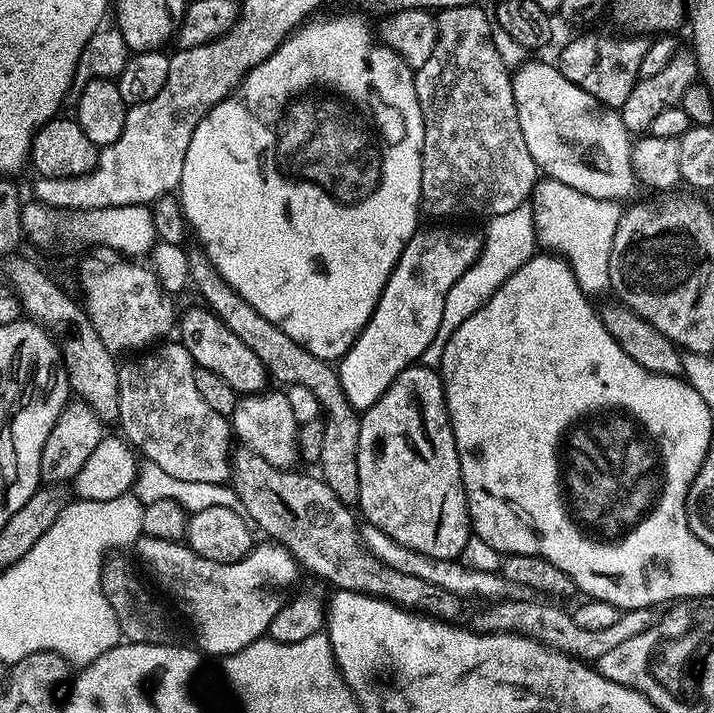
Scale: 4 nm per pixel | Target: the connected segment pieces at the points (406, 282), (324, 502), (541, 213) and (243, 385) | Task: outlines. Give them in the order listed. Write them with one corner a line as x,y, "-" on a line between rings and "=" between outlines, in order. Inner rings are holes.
448,228
418,230
406,242
374,314
362,331
357,332
350,350
338,361
342,390
350,407
363,410
374,406
394,378
423,357
426,346
438,334
444,296
450,294
450,286
476,261
481,243
477,233
475,236
472,232
451,232
=
243,446
237,447
230,459
230,485
240,499
243,515
257,529
260,527
269,541
287,548
301,569
317,572
326,583
333,584
333,589
341,592
365,592
445,622
461,619
465,604
462,597
440,586
430,586
430,582
422,582
422,578
398,574
398,570
386,566
361,544
353,509
343,504
319,475
307,476
297,470
275,468
266,458
=
537,179
530,197
534,214
536,242
541,249
568,261
578,286
589,298
599,292
607,293
610,250
614,246
614,230
622,215
619,203
613,200
598,200
566,186
566,182
=
199,307
186,309
184,317
181,315
178,320
179,343
190,350
196,367
214,370
214,374
220,375
237,394
265,391
267,384
264,383
269,383
270,377
258,359
258,354
254,354
254,350
250,350
250,346
246,346
246,342
242,342
242,338
238,338
238,334
226,327
211,310

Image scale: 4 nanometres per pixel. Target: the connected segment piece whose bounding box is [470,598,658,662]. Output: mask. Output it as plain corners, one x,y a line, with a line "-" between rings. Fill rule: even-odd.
505,598
489,603
484,609
470,621
471,627
478,632
514,632
538,640
547,644
549,648
555,648
558,652
565,652
567,656
575,656
577,660
595,662
602,658
602,654
614,650
614,646
629,641
636,634
642,634
653,624
657,623
657,609
630,608
621,611
618,622
609,626
606,630
586,630
578,626
578,622
572,620
571,611
560,611
556,602
542,602
535,604
532,600
516,600
517,598

